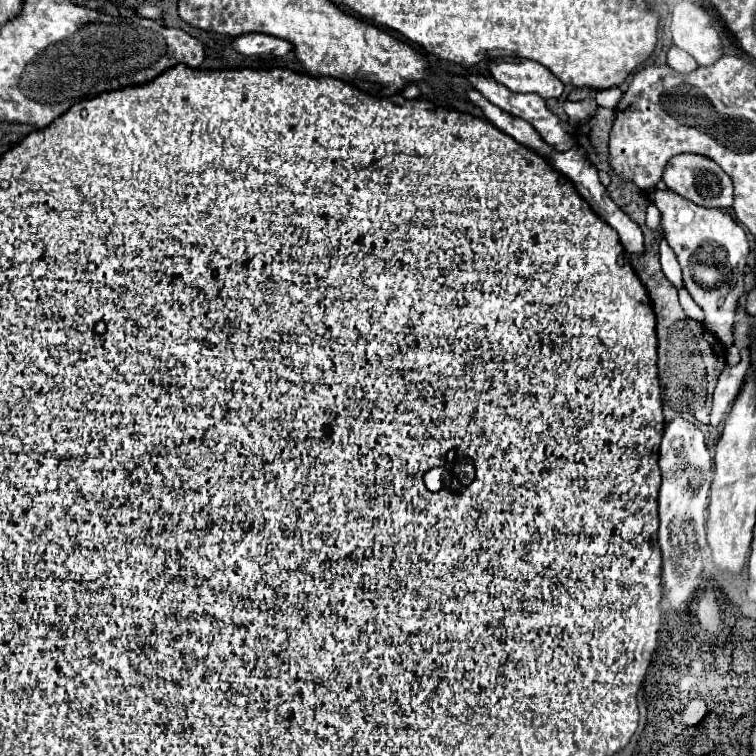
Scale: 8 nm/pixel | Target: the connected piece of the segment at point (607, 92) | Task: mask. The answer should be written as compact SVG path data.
M612 87L612 89L600 89L596 93L596 103L602 105L602 107L608 107L608 109L614 109L616 103L620 101L622 97L622 91L620 87Z

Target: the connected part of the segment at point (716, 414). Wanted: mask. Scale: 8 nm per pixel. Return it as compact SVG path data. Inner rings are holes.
M741 349L741 361L738 365L730 367L726 365L724 371L720 373L720 379L718 379L718 385L716 385L716 391L714 391L714 397L712 397L712 413L710 413L710 425L716 427L724 413L728 411L728 407L732 405L732 401L736 399L740 387L742 387L742 381L744 381L744 375L751 366L750 351L748 349Z

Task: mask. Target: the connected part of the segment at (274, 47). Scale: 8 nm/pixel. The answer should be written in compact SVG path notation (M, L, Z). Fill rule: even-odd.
M244 33L232 39L232 47L242 53L242 55L262 55L262 53L270 53L270 55L286 55L292 45L284 39L276 39L272 35L264 35L264 33Z

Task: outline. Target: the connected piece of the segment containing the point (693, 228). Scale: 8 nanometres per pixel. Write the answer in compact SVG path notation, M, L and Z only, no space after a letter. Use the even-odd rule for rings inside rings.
M652 191L650 193L650 201L660 209L662 213L662 227L668 239L668 245L672 247L672 251L678 257L682 275L684 275L684 285L690 291L692 299L702 307L706 321L704 325L718 335L718 339L726 345L732 347L734 345L734 315L736 309L740 305L740 299L744 295L744 269L746 269L746 257L748 257L748 239L744 229L724 211L720 209L706 209L700 207L680 195L676 195L674 191Z

